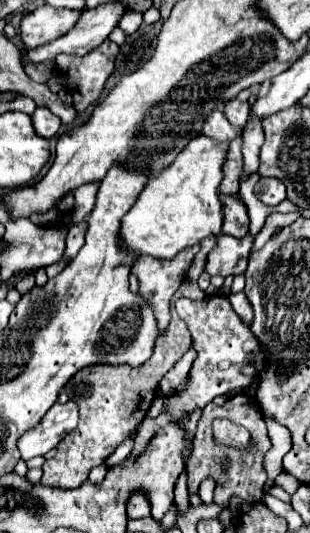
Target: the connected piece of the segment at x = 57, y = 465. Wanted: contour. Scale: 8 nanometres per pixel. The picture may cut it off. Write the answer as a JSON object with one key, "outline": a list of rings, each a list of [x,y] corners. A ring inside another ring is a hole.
{"outline":[[[215,236],[208,237],[200,242],[200,252],[196,254],[189,268],[184,284],[172,296],[172,302],[170,302],[172,322],[158,336],[158,340],[154,344],[154,354],[150,356],[150,360],[144,366],[138,366],[138,368],[130,368],[130,366],[88,366],[88,368],[80,370],[72,378],[72,382],[68,382],[68,386],[64,390],[70,396],[70,400],[74,400],[78,404],[80,422],[78,422],[76,432],[72,430],[68,436],[64,436],[60,440],[58,454],[52,460],[44,462],[44,466],[42,466],[42,472],[44,472],[42,484],[44,486],[52,486],[52,488],[78,488],[78,486],[82,486],[86,482],[90,470],[94,466],[104,464],[106,458],[112,456],[114,450],[124,440],[128,440],[136,432],[140,422],[146,418],[146,414],[148,414],[148,410],[150,410],[150,406],[156,398],[160,380],[182,358],[182,354],[192,346],[192,338],[190,338],[190,332],[186,328],[186,322],[180,320],[178,314],[174,312],[174,302],[182,296],[186,296],[186,298],[204,298],[206,296],[198,288],[197,280],[200,274],[204,272],[208,252],[215,245]]]}

